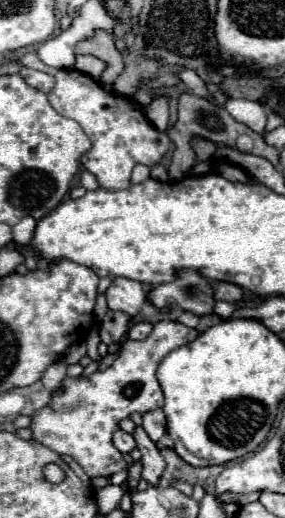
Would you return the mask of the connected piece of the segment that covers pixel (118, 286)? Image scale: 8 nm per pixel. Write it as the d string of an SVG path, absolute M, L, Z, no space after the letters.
M112 278L112 284L106 290L106 302L110 310L120 310L134 316L140 306L146 302L144 286L130 278Z

